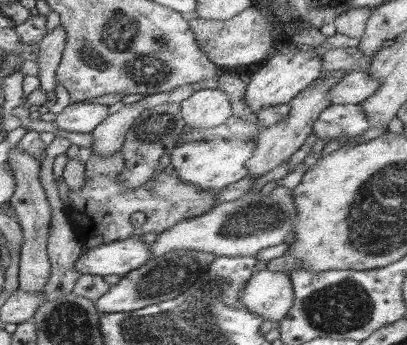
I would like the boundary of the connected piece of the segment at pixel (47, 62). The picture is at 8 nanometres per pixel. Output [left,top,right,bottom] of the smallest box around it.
[36,26,65,91]

